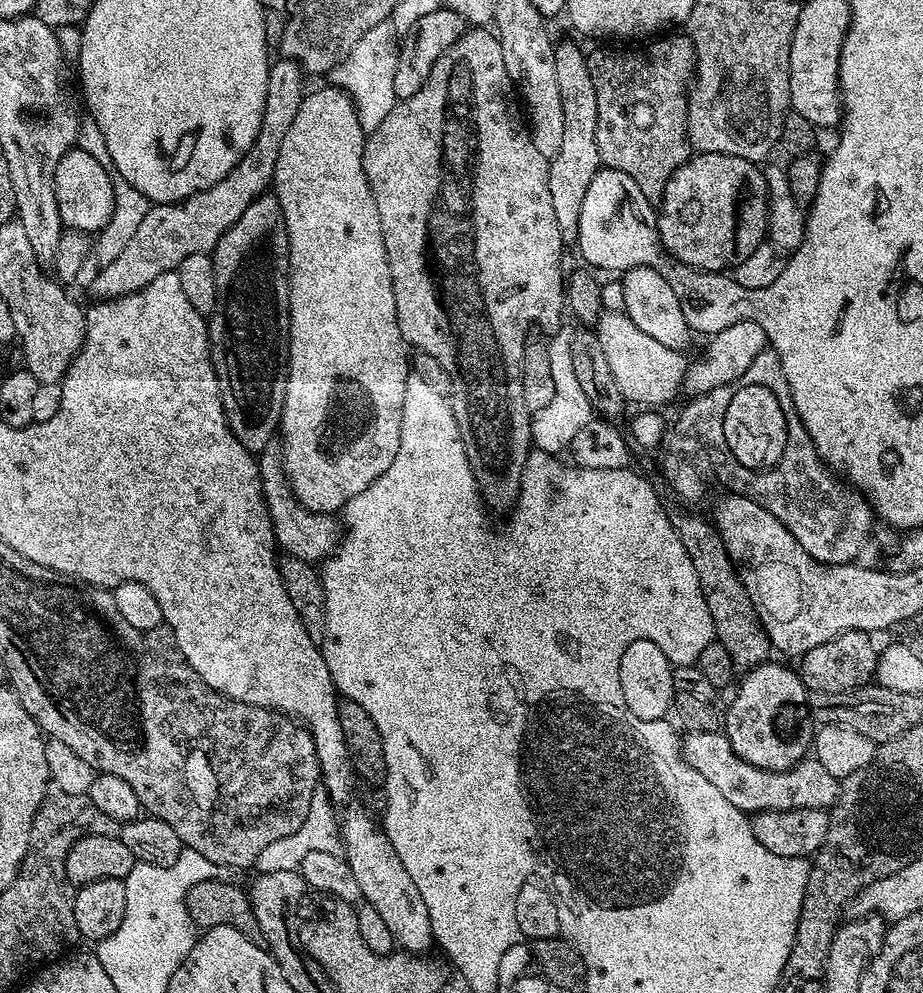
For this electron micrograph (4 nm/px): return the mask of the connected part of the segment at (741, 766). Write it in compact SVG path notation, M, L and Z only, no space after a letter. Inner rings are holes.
M697 730L689 732L683 737L682 751L684 760L706 782L710 782L721 792L722 798L730 802L740 812L755 814L757 812L785 812L799 808L831 809L840 797L841 781L822 766L815 758L805 758L785 772L771 772L758 766L750 766L730 746L727 735L723 731L703 732Z

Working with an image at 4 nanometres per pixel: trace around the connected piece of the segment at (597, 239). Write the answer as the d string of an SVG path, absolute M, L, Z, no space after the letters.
M601 167L594 174L594 182L590 182L586 199L582 202L578 247L593 265L588 264L596 270L605 268L608 272L623 274L632 268L653 268L662 274L662 278L670 282L670 290L678 294L678 302L689 329L696 333L699 328L708 328L708 284L712 284L712 280L680 280L680 276L684 276L690 266L679 264L664 251L660 234L656 230L657 219L653 201L648 200L642 190L638 190L638 182L634 182L630 174Z

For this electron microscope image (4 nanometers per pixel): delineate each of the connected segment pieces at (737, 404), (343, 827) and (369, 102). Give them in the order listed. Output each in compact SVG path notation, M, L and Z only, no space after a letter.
M756 376L756 382L748 382L742 386L737 386L737 393L730 401L725 416L725 442L730 454L746 470L754 470L756 462L762 462L768 454L778 456L782 450L780 440L778 440L778 424L790 424L790 386L786 386L786 398L782 400L776 388L768 386L768 380L762 382Z
M352 808L339 821L338 836L342 841L342 855L350 870L354 870L354 878L358 878L361 897L372 904L378 914L382 914L382 919L394 934L397 945L409 954L431 953L434 937L426 902L422 902L422 894L418 894L414 878L406 874L406 866L402 866L402 858L398 858L383 827L377 821L375 824L362 809Z
M385 22L366 30L366 34L358 38L350 54L346 54L346 58L330 73L331 83L351 98L365 134L382 126L382 118L386 118L386 114L390 114L390 110L396 105L394 66L397 51L398 33L392 28L391 23Z

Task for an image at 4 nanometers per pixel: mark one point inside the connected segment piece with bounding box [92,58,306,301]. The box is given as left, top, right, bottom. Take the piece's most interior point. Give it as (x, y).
(170, 232)

